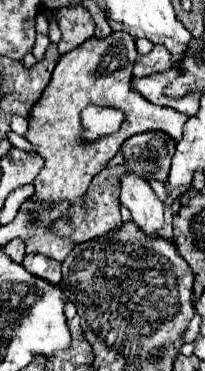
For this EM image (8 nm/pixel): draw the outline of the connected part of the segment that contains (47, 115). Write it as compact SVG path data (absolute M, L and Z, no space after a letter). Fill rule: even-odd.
M111 32L107 38L91 38L75 50L61 56L51 82L45 88L39 104L31 110L27 140L35 146L35 152L45 158L45 168L35 178L33 200L51 202L79 202L89 188L93 176L105 168L105 164L119 152L121 144L133 134L147 130L165 130L177 142L183 138L183 126L189 120L187 114L175 108L155 106L147 102L137 90L133 90L133 66L139 58L135 38L127 32ZM85 106L111 106L125 114L125 120L117 134L101 136L97 140L83 138L81 110Z

